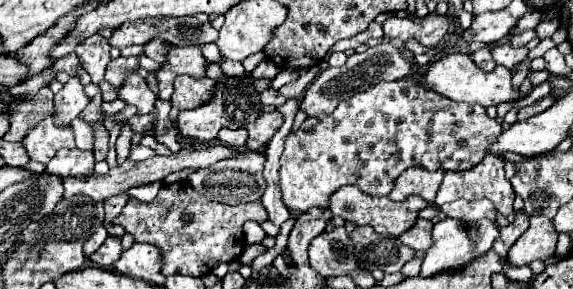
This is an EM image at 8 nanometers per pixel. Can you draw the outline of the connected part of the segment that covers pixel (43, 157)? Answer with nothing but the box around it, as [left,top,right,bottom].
[22,117,74,163]

